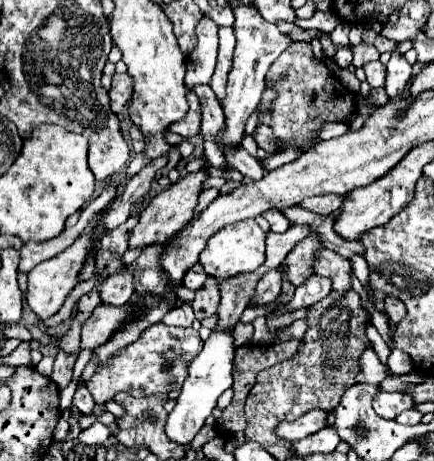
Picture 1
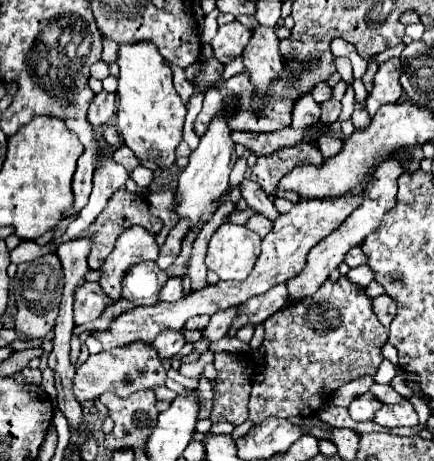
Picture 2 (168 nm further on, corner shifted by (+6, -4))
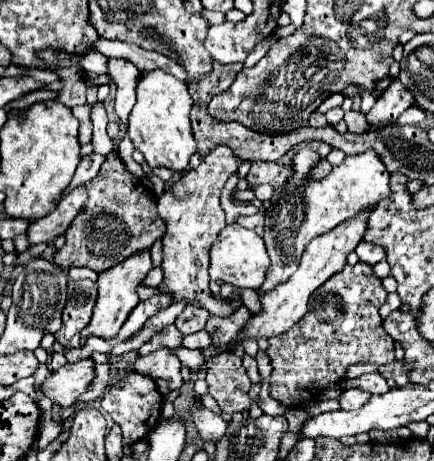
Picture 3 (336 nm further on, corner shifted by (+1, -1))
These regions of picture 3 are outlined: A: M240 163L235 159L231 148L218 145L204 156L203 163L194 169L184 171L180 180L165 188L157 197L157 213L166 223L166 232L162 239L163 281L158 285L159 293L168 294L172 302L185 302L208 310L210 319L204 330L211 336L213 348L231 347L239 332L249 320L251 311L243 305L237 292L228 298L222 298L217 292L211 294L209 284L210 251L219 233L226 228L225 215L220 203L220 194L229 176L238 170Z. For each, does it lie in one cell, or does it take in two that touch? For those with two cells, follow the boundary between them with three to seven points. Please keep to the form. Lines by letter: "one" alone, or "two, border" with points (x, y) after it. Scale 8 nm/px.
A: two, border (242, 305), (228, 316), (210, 317)

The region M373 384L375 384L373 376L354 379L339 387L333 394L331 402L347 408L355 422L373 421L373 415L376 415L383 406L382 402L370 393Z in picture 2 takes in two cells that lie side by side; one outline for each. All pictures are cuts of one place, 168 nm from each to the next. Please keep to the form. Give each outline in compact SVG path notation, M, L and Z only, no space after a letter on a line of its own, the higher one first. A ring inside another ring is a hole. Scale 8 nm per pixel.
M365 376L364 378L354 379L346 385L342 385L333 394L331 402L339 407L349 407L355 397L359 397L363 393L371 392L371 385L375 384L373 376Z
M363 393L352 400L347 410L355 422L365 422L373 421L373 415L376 415L382 406L382 402L373 394Z

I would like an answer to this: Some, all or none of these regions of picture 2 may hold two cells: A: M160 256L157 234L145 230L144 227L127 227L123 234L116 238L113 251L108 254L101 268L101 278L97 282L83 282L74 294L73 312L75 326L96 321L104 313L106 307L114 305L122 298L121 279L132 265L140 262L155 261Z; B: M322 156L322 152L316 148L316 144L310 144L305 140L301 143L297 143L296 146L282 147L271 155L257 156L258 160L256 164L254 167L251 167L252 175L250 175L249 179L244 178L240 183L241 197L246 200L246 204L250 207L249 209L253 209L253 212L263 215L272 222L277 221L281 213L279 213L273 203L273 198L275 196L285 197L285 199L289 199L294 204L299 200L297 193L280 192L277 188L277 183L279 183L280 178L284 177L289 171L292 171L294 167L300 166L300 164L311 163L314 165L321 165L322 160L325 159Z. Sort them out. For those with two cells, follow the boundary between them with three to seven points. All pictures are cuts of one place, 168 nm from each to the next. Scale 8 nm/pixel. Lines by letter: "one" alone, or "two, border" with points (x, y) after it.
A: two, border (97, 281), (103, 292), (115, 300)
B: two, border (249, 179), (253, 180), (267, 194), (273, 197)

